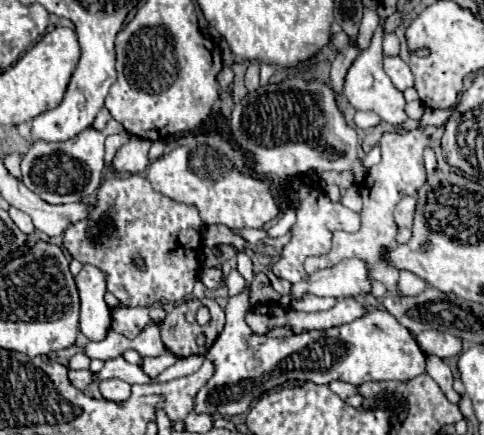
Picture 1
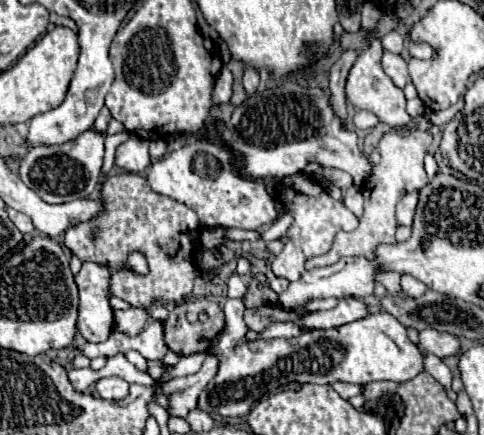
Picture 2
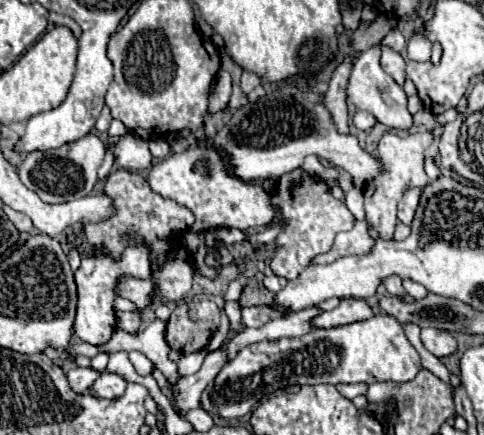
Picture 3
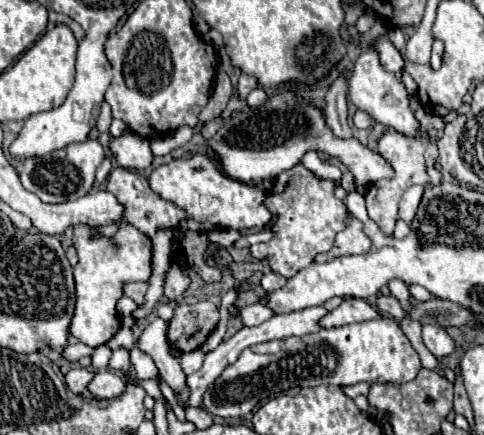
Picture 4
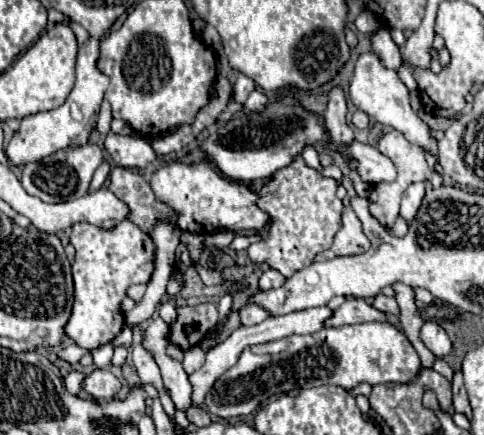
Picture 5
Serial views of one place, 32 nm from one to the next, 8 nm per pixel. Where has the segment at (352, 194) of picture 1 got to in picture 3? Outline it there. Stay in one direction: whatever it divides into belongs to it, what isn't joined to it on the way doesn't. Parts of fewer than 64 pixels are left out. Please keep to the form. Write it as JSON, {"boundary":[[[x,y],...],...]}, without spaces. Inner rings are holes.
{"boundary":[[[352,188],[350,192],[346,192],[346,206],[348,210],[354,214],[356,220],[364,220],[364,198],[362,198],[362,190],[360,188]]]}

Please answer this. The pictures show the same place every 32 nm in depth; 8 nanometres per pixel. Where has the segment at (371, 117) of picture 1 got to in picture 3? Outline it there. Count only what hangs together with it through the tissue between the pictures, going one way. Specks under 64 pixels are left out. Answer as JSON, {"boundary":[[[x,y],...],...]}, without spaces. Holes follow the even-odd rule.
{"boundary":[[[358,110],[358,112],[354,114],[354,126],[356,126],[356,128],[360,128],[360,130],[370,130],[374,124],[376,124],[376,118],[374,118],[372,114],[368,114],[368,112],[364,112],[364,110]]]}

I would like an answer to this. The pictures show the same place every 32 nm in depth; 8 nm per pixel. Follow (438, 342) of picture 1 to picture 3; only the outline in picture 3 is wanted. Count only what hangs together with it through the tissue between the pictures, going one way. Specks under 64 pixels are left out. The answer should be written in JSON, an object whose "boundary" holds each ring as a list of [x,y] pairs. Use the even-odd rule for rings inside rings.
{"boundary":[[[422,328],[422,344],[436,356],[444,358],[456,352],[456,340],[446,332],[438,328]]]}

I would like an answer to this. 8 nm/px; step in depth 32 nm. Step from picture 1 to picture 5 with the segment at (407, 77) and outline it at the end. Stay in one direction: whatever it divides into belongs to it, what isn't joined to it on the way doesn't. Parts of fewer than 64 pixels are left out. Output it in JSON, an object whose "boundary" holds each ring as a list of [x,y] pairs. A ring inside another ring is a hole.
{"boundary":[[[380,28],[378,32],[372,34],[372,52],[382,60],[382,64],[386,68],[394,68],[396,70],[402,64],[400,50],[394,44],[388,28]]]}

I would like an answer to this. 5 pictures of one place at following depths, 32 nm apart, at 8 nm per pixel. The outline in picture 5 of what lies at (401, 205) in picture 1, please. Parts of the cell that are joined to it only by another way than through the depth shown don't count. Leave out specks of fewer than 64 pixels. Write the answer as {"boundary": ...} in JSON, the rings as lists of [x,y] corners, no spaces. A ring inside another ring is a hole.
{"boundary":[[[414,182],[414,184],[410,184],[408,190],[404,192],[402,206],[400,206],[400,216],[402,216],[406,222],[410,222],[410,220],[416,216],[418,208],[420,208],[420,204],[422,204],[424,194],[426,194],[426,184],[424,184],[424,182]]]}

